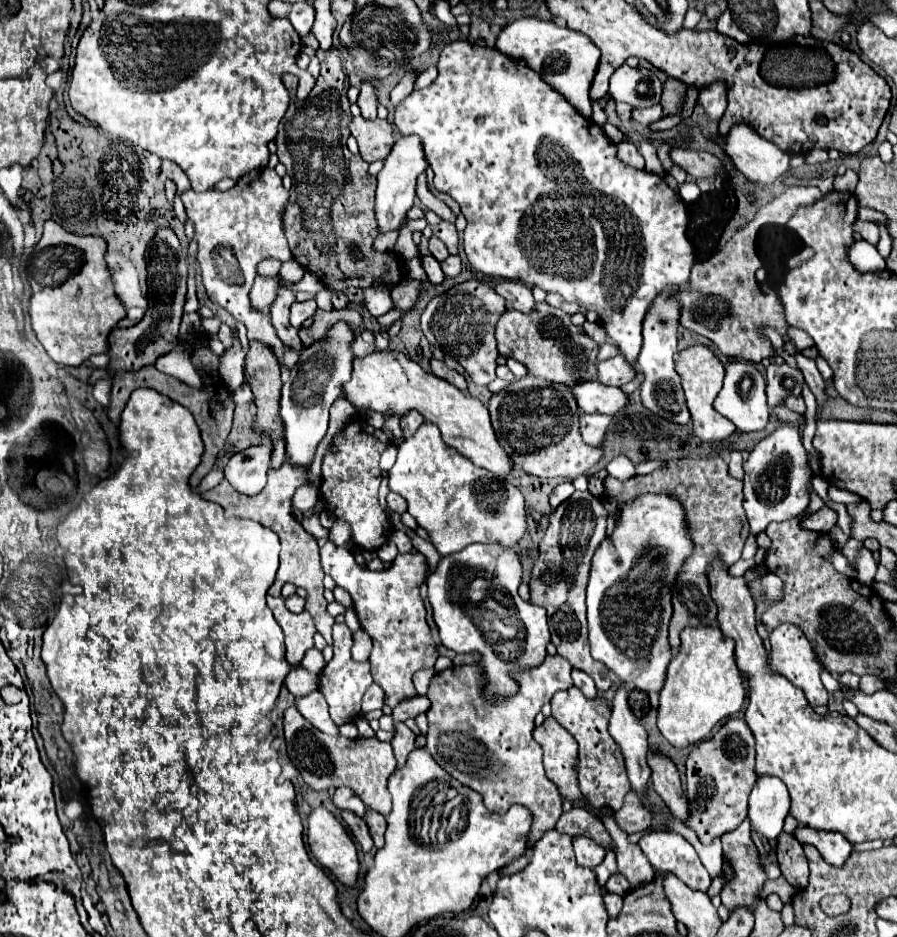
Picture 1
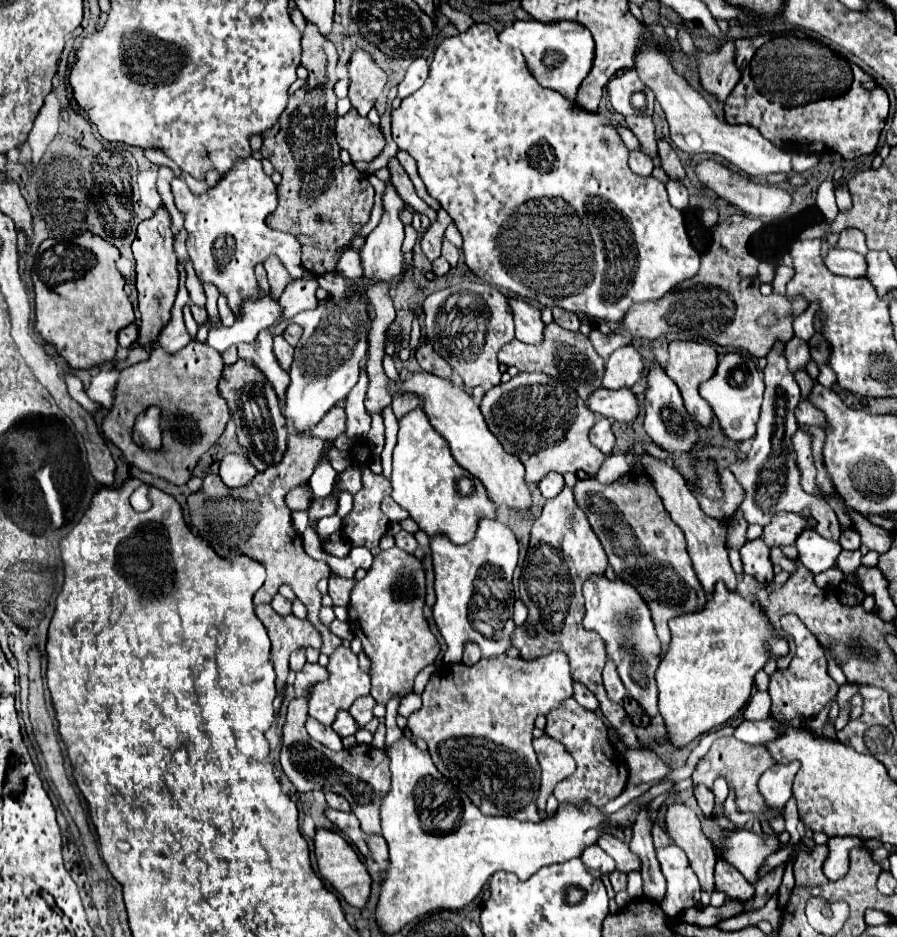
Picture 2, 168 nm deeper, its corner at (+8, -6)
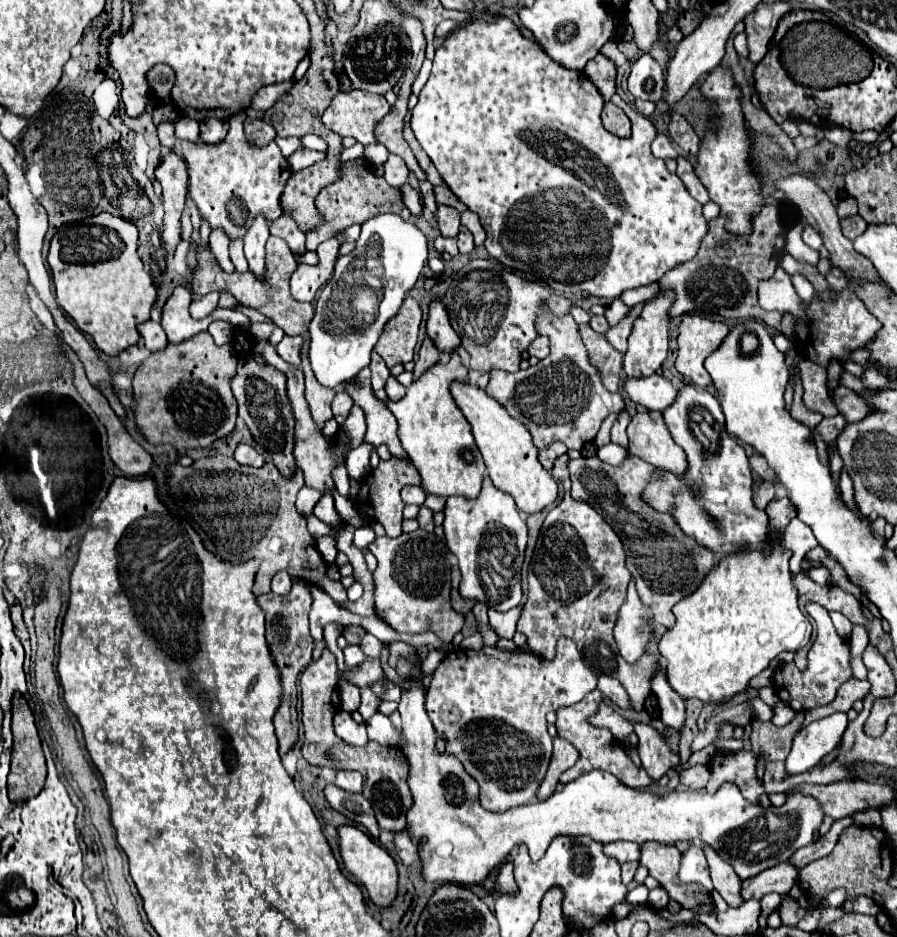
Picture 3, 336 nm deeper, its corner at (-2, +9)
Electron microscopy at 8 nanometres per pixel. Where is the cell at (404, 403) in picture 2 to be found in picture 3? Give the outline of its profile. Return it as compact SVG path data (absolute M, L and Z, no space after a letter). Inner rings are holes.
M425 337L421 351L419 351L419 359L417 359L415 369L413 369L413 381L417 381L427 369L431 369L437 363L439 363L439 351L435 349L435 345L431 345L431 339Z

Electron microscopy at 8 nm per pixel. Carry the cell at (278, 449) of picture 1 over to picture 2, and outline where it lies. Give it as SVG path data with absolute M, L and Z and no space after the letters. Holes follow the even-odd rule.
M237 360L235 364L223 368L223 376L219 380L219 394L229 404L231 416L237 426L239 444L247 448L243 450L243 454L257 468L257 472L263 472L265 468L279 464L287 448L287 428L285 428L285 416L279 406L279 398L275 396L271 384L267 384L267 378L255 366Z

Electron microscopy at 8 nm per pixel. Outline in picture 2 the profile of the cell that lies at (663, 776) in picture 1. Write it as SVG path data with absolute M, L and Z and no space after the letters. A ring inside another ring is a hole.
M671 804L667 808L667 832L673 842L687 854L691 868L701 882L701 888L713 894L713 872L717 864L717 852L715 846L701 832L699 816L685 804Z

